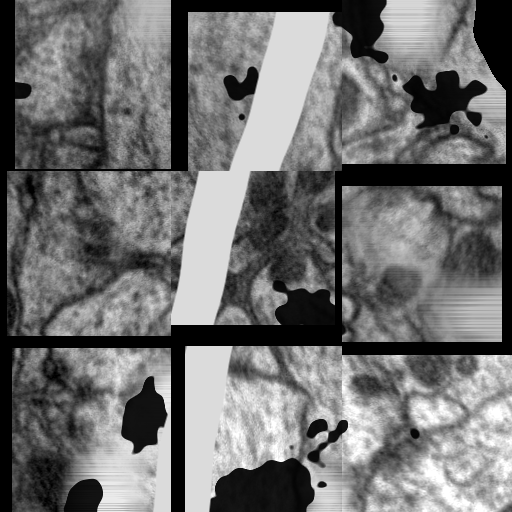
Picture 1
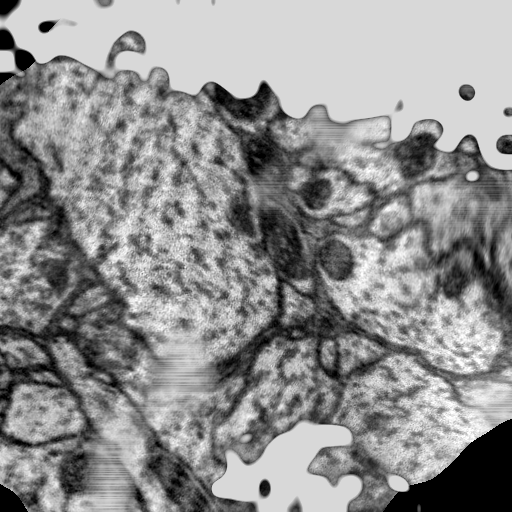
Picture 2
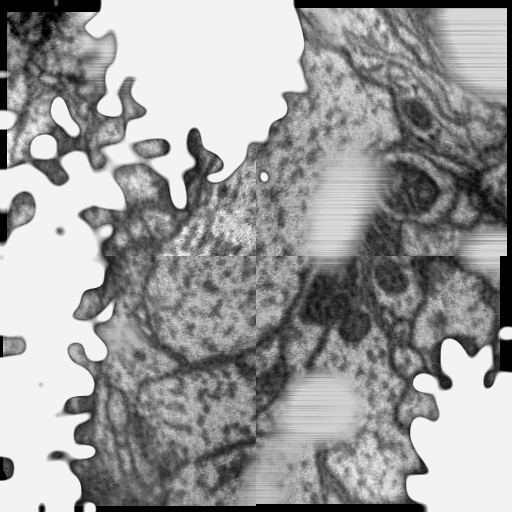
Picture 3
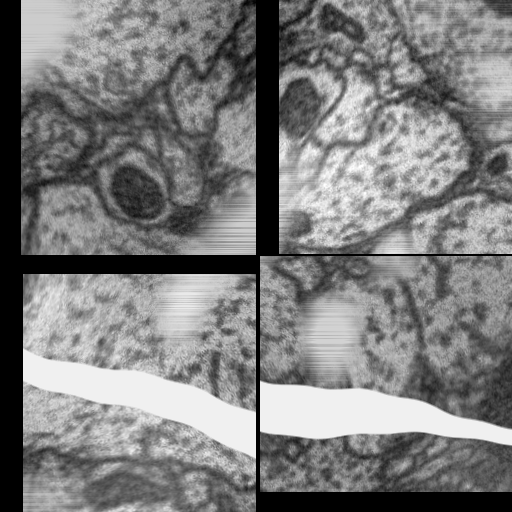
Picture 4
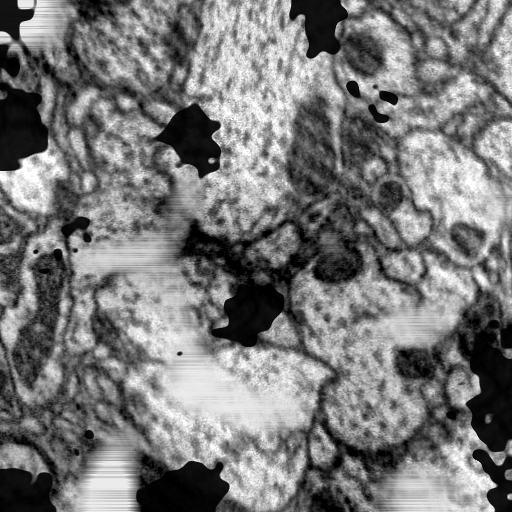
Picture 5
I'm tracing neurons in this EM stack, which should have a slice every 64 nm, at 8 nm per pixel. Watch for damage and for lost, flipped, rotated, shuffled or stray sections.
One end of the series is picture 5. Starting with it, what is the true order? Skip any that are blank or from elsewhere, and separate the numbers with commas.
5, 1, 2, 4, 3

